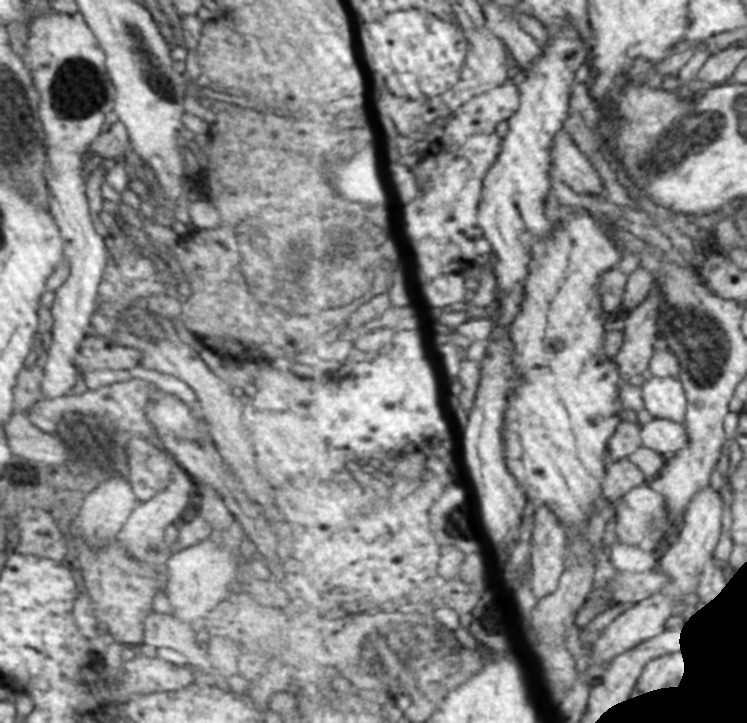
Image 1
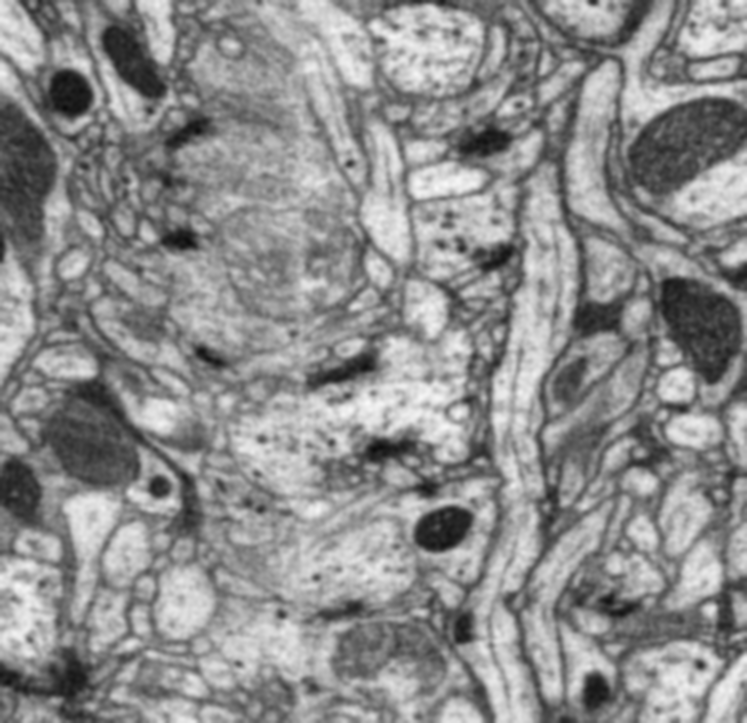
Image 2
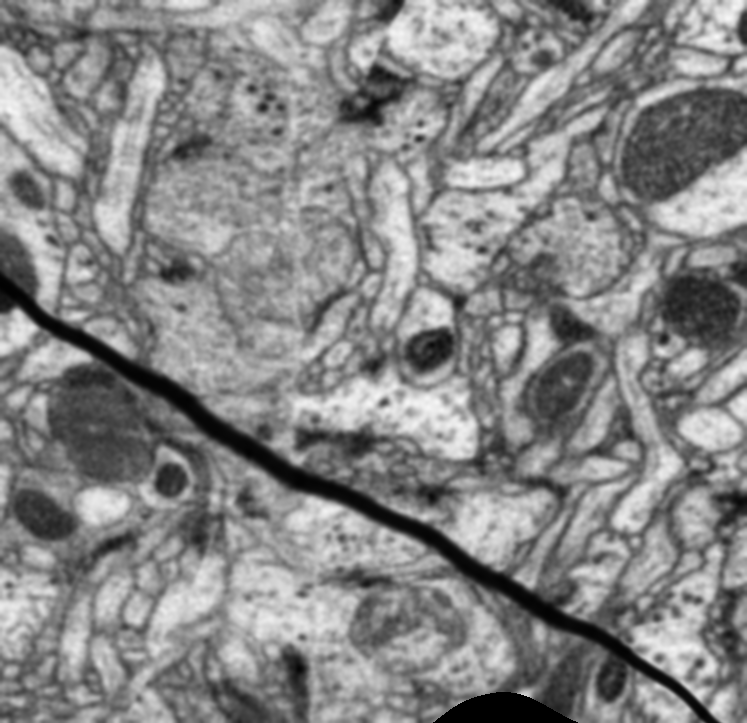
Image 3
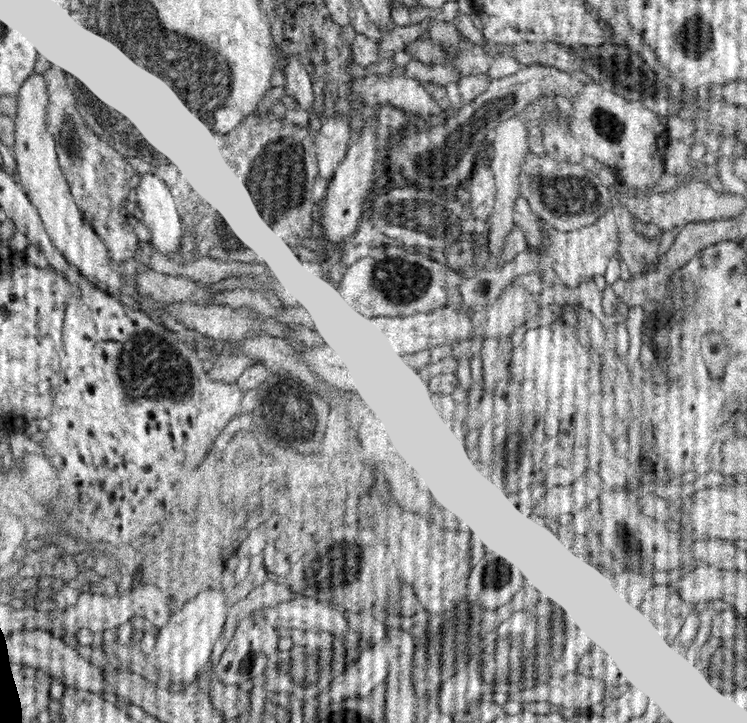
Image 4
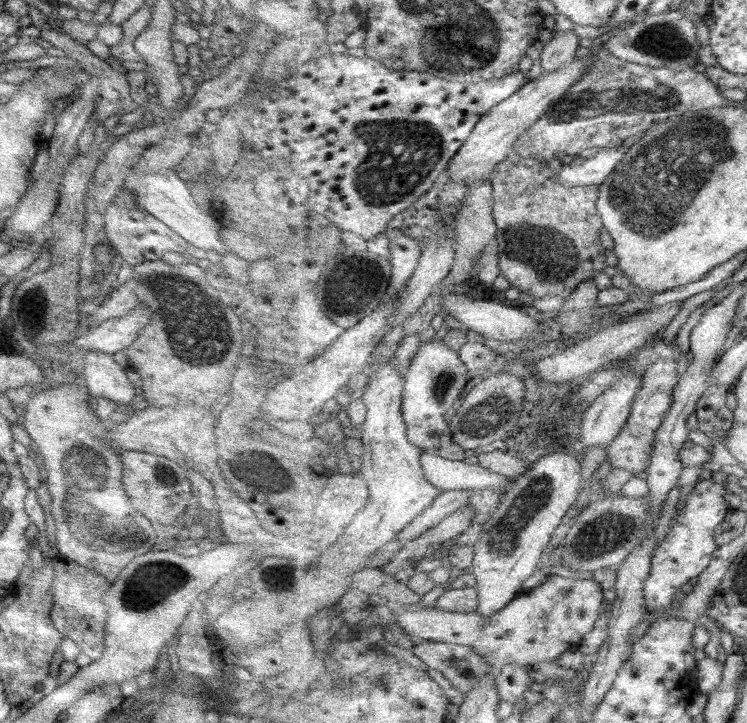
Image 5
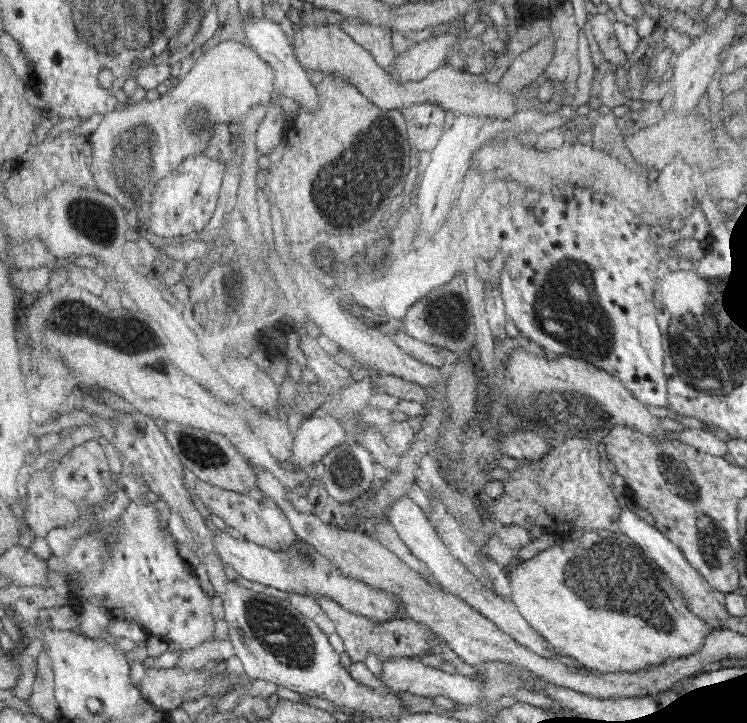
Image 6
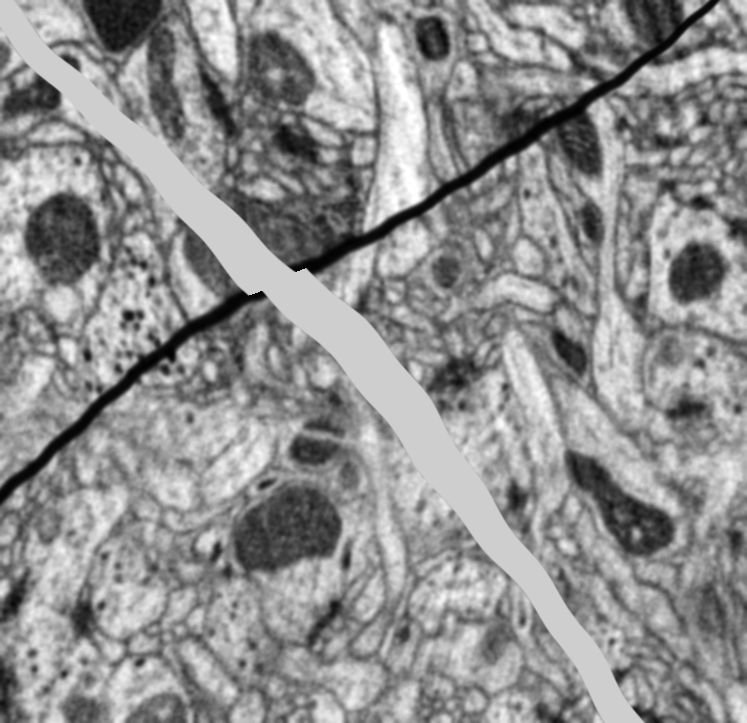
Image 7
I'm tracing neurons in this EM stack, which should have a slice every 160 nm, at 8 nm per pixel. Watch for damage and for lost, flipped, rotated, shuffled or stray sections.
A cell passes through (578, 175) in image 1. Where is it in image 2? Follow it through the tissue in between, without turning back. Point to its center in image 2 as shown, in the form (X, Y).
(658, 229)

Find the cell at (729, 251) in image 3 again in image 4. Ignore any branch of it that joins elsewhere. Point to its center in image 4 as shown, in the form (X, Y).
(298, 83)

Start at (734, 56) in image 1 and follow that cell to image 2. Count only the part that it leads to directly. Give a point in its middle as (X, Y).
(727, 68)

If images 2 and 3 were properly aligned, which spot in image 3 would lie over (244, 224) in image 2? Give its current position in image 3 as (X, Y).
(231, 249)

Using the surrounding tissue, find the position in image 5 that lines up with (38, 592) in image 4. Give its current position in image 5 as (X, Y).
(189, 25)

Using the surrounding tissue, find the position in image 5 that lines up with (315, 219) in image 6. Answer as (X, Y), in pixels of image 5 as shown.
(220, 373)

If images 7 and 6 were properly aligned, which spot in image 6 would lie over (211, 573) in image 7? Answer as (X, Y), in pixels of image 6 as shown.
(412, 105)

